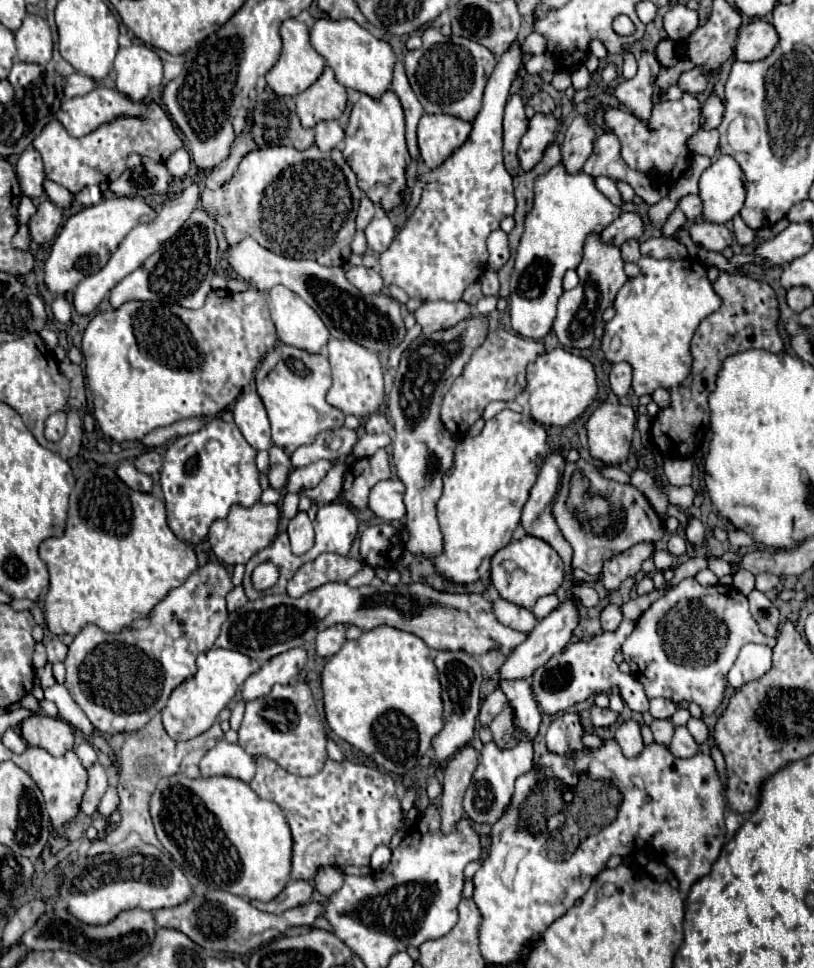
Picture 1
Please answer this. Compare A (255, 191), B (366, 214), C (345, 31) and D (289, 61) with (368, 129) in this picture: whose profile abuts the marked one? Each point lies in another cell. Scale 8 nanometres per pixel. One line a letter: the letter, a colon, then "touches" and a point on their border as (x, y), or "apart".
A: touches (351, 170)
B: touches (372, 200)
C: touches (372, 96)
D: apart

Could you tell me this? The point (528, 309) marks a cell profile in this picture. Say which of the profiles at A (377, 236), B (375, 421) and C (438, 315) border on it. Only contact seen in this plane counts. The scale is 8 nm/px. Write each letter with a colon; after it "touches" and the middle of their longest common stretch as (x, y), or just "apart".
A: apart
B: apart
C: apart

